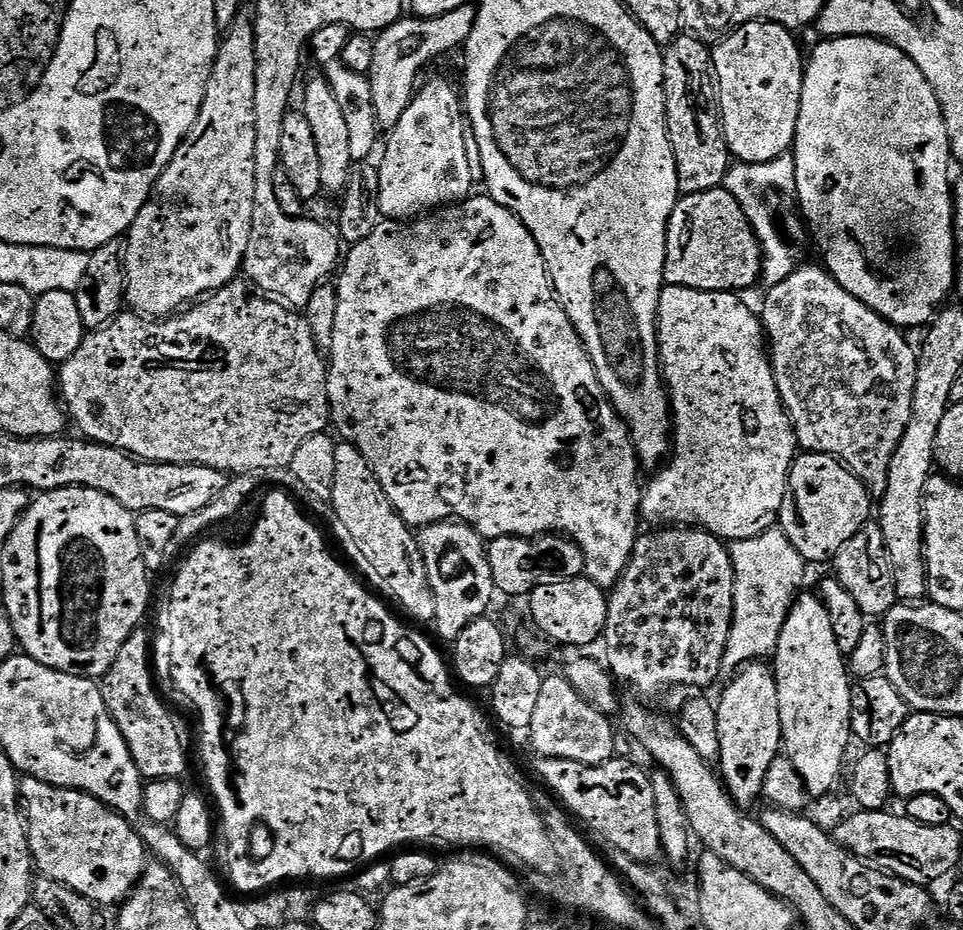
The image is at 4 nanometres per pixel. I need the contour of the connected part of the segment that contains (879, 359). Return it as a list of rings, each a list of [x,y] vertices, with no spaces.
[[[797,267],[792,277],[782,282],[776,288],[769,288],[763,293],[764,312],[762,311],[762,327],[766,337],[766,348],[772,361],[772,374],[776,379],[776,390],[780,395],[780,401],[784,404],[784,412],[788,415],[788,421],[792,423],[792,432],[796,435],[797,445],[804,452],[821,452],[839,460],[845,468],[850,469],[868,488],[873,497],[879,498],[886,490],[886,478],[890,458],[906,430],[906,422],[910,422],[910,410],[914,402],[914,382],[916,381],[917,349],[911,348],[904,341],[905,333],[895,324],[889,324],[874,310],[870,310],[858,298],[854,298],[842,287],[837,280],[832,279],[823,267],[804,268]]]

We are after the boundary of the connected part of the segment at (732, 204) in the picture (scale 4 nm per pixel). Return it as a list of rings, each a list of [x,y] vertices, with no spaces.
[[[723,186],[711,188],[709,192],[681,195],[677,199],[676,208],[668,220],[668,233],[665,238],[665,285],[693,288],[699,292],[736,292],[760,280],[761,259],[760,243],[756,240],[748,219],[744,217],[738,202]]]

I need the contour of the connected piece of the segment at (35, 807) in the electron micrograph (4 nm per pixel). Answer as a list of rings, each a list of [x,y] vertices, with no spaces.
[[[24,776],[21,781],[18,796],[23,811],[28,811],[28,851],[35,867],[97,906],[116,906],[126,900],[146,867],[146,849],[139,831],[120,813],[86,792],[56,788],[32,776]]]

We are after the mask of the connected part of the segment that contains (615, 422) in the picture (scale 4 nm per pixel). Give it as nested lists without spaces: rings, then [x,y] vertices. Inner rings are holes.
[[[487,194],[469,195],[467,198],[447,205],[431,214],[421,215],[411,222],[397,222],[385,219],[372,231],[362,242],[351,245],[347,249],[342,260],[342,267],[339,269],[337,292],[337,313],[334,319],[334,330],[330,351],[332,360],[328,364],[328,406],[330,409],[330,420],[341,432],[343,439],[354,447],[366,458],[366,462],[372,467],[376,481],[382,486],[386,498],[394,506],[394,510],[413,529],[419,530],[437,522],[456,521],[468,524],[479,536],[483,536],[485,541],[497,540],[503,536],[527,536],[529,538],[540,538],[545,534],[563,534],[571,543],[575,544],[584,555],[584,570],[587,579],[593,580],[602,589],[610,590],[618,582],[618,578],[624,573],[625,566],[628,565],[630,554],[636,545],[636,537],[641,531],[642,517],[640,514],[640,494],[642,491],[641,481],[636,481],[636,468],[638,469],[638,457],[636,449],[632,447],[632,441],[628,435],[627,427],[616,415],[616,409],[612,407],[609,399],[604,394],[604,387],[600,385],[598,374],[592,365],[592,359],[588,357],[588,352],[584,349],[584,343],[580,341],[580,336],[576,332],[576,327],[568,320],[568,315],[560,307],[560,301],[556,299],[552,286],[548,278],[548,270],[544,267],[544,260],[540,257],[540,247],[534,242],[534,238],[528,232],[528,227],[514,215],[509,208],[503,208],[497,200],[493,200]]]

